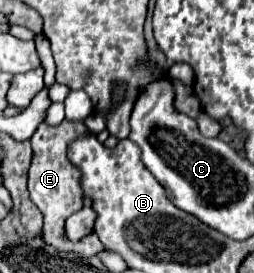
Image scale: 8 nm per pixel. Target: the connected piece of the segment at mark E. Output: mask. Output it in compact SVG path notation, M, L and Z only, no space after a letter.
M64 119L56 127L48 125L46 121L40 123L34 137L30 139L32 149L34 149L34 159L32 159L29 168L28 189L30 198L38 205L38 209L44 213L44 233L42 233L42 237L46 239L46 243L50 243L50 245L54 245L56 249L62 249L62 251L72 251L72 253L90 257L90 255L96 255L104 249L96 233L86 235L86 239L80 239L78 243L72 243L64 233L66 219L74 211L82 209L82 199L84 199L84 191L80 187L80 171L76 167L72 167L72 163L68 159L68 145L74 139L78 139L86 133L90 133L90 129L84 125L84 121Z

